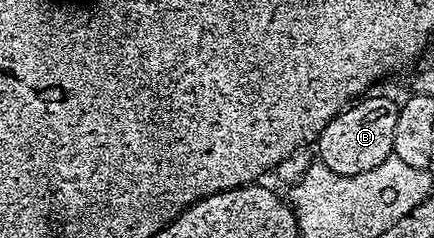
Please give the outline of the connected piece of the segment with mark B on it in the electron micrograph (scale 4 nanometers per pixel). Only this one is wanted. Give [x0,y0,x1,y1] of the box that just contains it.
[315,95,401,174]

